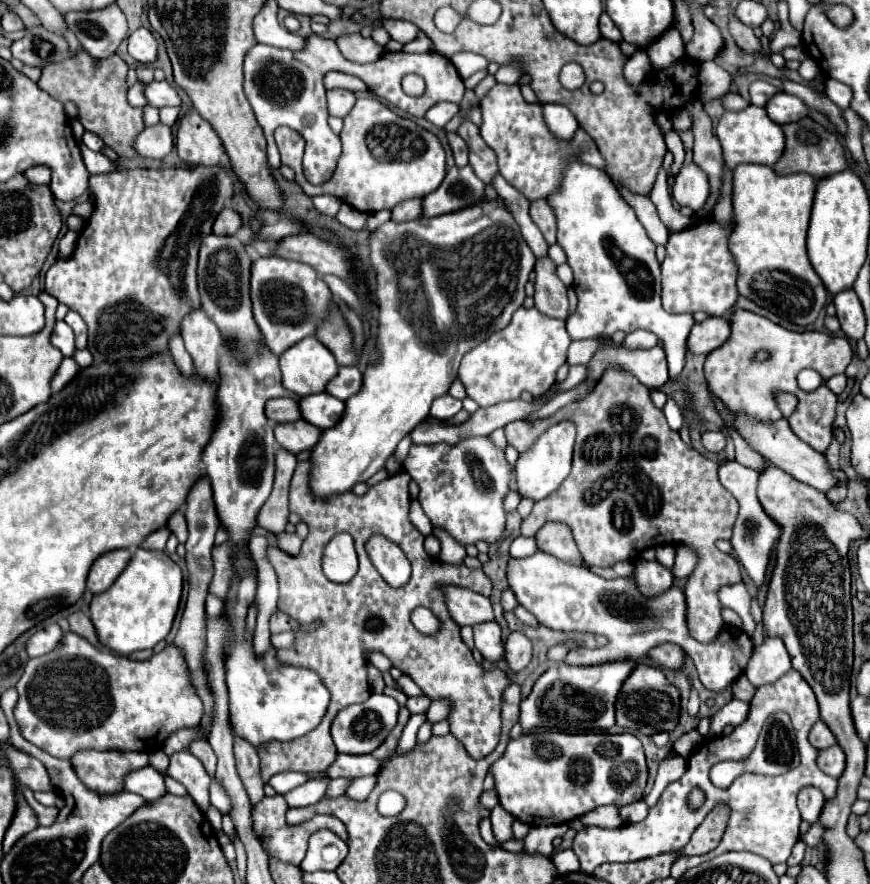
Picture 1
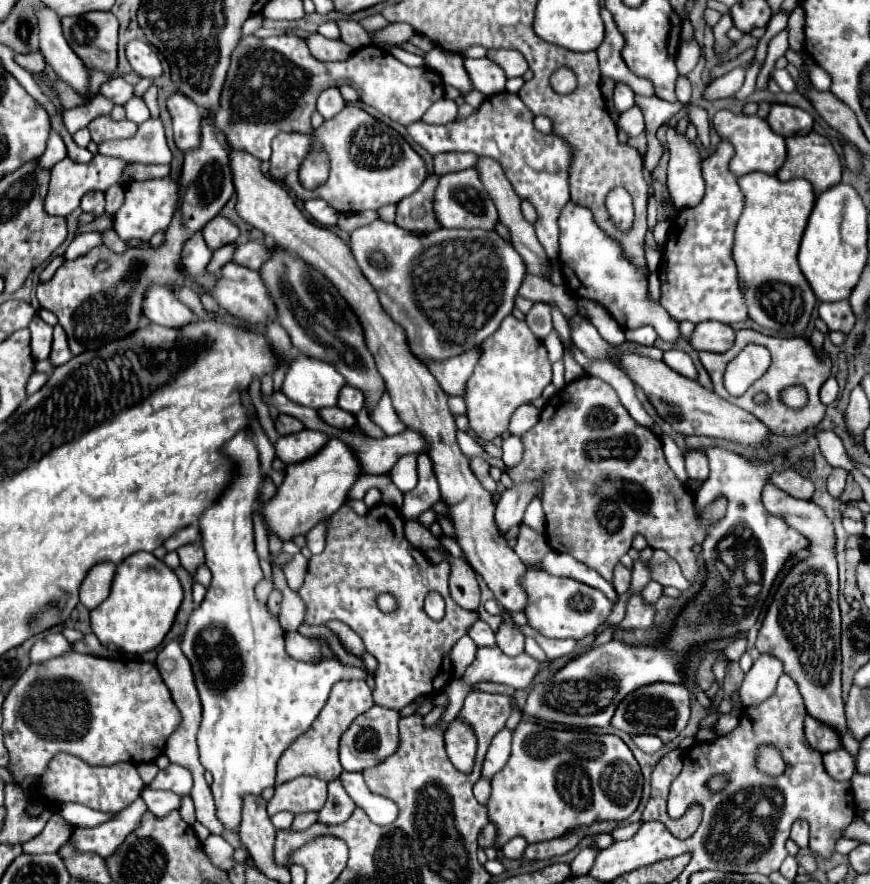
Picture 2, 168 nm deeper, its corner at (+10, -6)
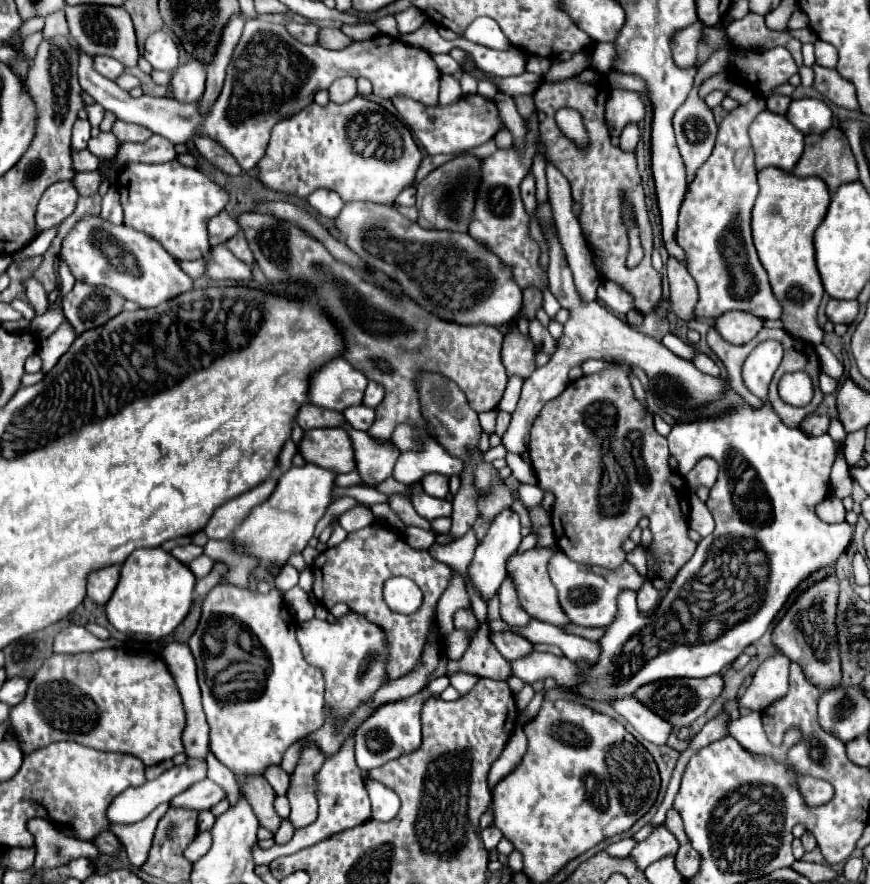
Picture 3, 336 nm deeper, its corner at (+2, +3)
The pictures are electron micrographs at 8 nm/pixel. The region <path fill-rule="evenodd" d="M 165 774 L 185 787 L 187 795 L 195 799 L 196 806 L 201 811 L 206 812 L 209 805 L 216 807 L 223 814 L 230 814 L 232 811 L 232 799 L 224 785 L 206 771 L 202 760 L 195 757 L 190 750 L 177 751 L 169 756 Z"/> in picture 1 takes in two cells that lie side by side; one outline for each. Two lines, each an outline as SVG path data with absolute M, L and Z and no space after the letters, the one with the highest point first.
M190 750L173 753L169 756L165 774L182 784L188 791L187 795L191 795L192 799L195 799L197 808L206 812L211 805L209 799L211 775L206 771L199 757L195 757Z
M211 776L209 799L211 805L216 807L220 813L230 814L230 811L232 811L232 799L224 789L224 785L215 776Z

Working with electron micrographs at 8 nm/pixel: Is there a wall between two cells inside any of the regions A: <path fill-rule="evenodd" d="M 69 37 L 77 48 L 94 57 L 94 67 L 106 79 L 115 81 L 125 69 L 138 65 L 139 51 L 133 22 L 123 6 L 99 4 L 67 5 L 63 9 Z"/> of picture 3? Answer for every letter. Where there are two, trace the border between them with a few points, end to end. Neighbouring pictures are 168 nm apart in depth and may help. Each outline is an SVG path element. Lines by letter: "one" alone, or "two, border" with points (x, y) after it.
A: two, border (94, 57), (96, 55), (114, 57), (125, 68)

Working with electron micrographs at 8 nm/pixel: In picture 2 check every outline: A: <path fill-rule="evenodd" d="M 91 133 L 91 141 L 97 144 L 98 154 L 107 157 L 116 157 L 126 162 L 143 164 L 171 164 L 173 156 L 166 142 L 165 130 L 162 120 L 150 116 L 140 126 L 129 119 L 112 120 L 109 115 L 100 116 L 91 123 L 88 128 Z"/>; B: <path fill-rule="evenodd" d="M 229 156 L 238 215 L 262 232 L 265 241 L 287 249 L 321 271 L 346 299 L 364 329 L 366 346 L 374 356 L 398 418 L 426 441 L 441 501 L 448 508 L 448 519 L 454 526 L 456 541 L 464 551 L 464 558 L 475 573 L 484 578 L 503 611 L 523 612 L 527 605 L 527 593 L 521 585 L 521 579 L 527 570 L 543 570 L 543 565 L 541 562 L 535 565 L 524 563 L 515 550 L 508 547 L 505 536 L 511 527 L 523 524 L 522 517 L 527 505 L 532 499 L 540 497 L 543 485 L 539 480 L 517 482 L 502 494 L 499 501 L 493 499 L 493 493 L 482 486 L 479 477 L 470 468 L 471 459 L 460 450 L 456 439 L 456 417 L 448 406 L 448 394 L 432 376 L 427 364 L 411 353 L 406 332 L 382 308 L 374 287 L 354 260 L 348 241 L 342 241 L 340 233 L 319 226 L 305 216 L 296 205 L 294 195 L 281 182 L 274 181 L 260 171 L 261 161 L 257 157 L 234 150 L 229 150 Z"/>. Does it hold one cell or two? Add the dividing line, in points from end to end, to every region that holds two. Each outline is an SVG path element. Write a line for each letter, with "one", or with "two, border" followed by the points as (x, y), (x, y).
A: two, border (138, 126), (136, 132), (129, 138), (111, 139), (97, 144)
B: two, border (496, 501), (493, 523), (495, 529), (504, 536)

